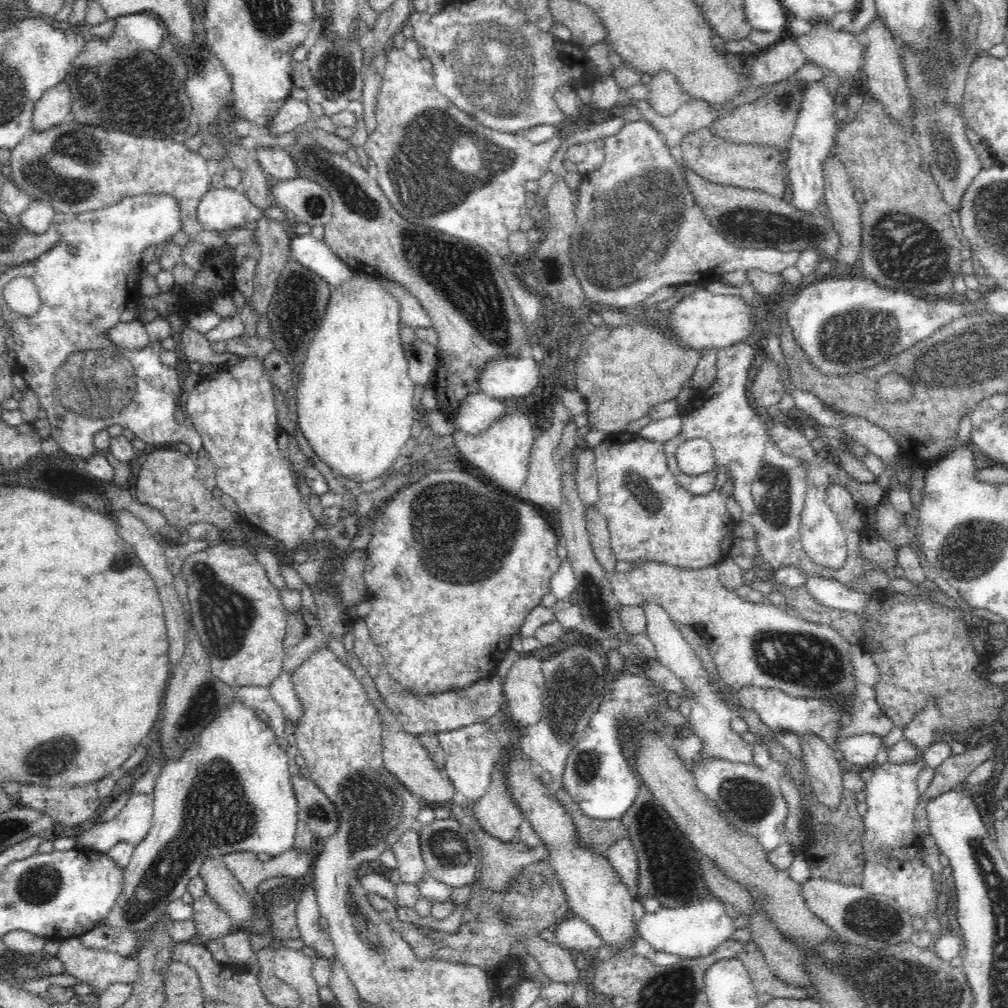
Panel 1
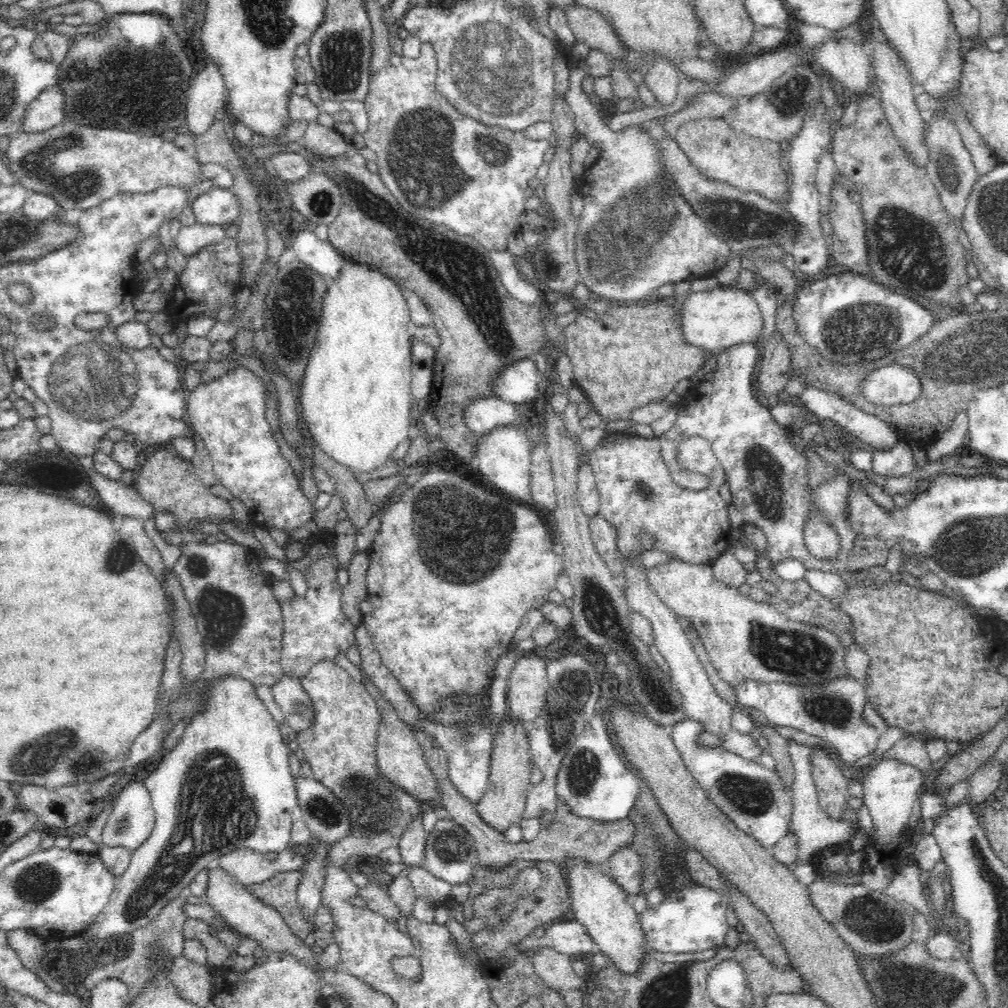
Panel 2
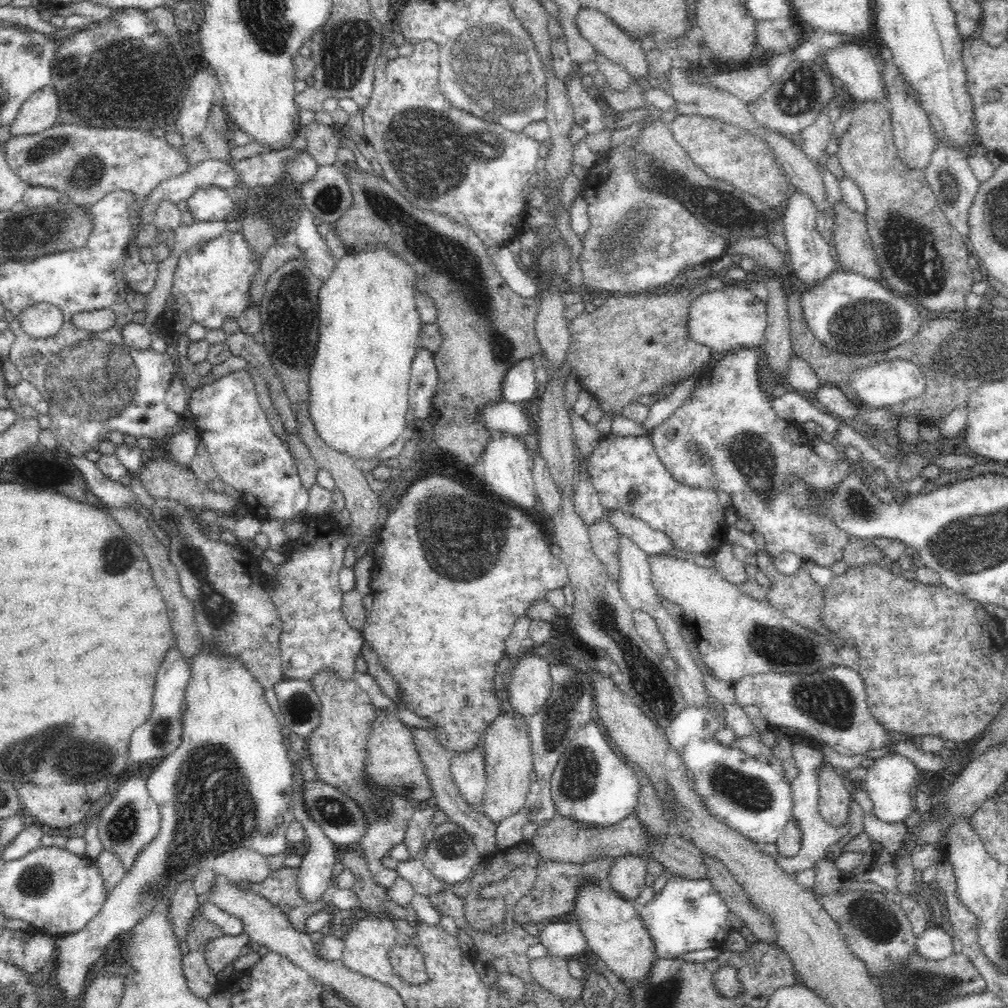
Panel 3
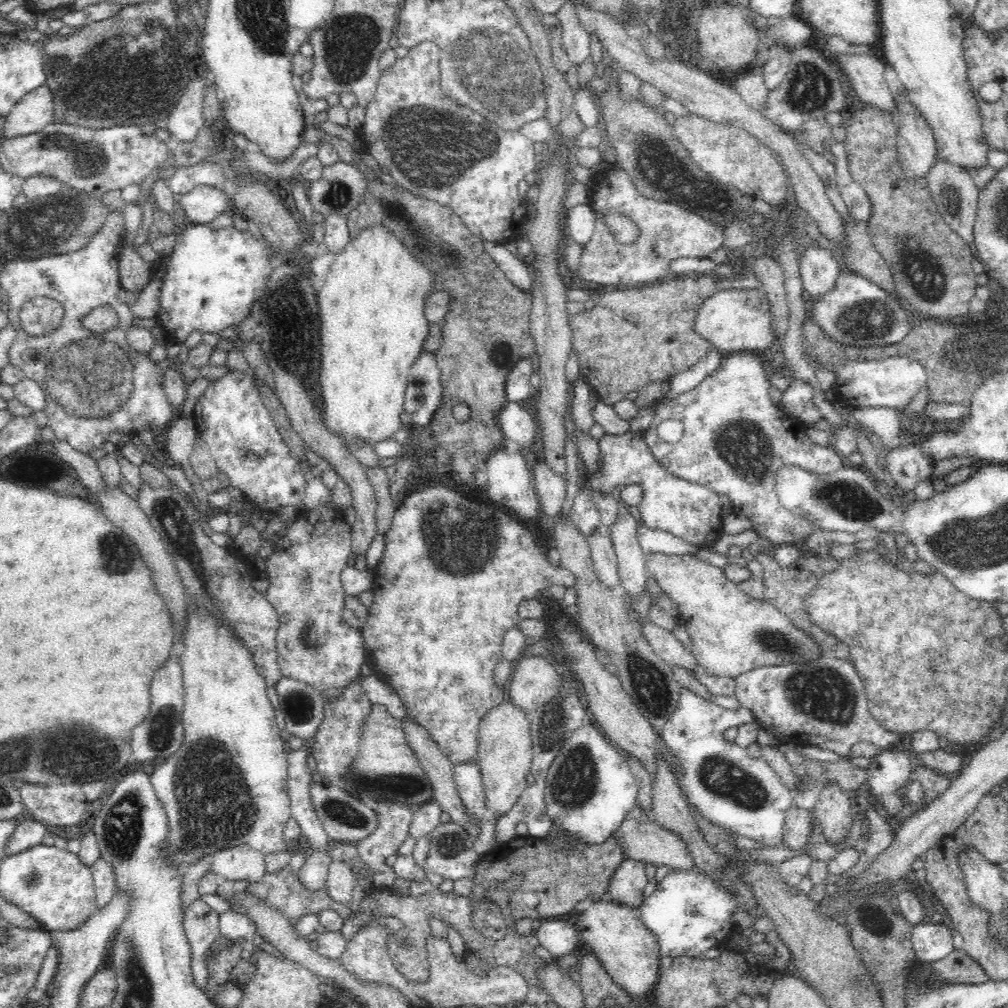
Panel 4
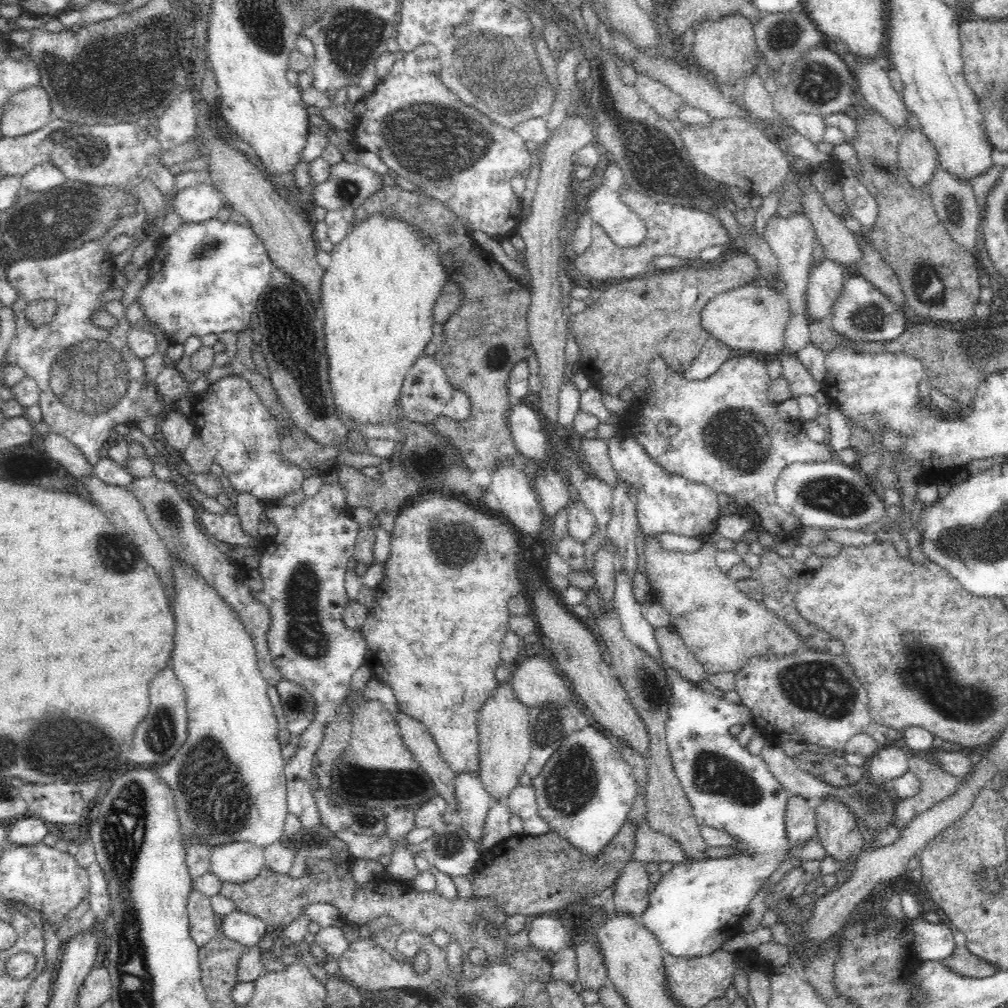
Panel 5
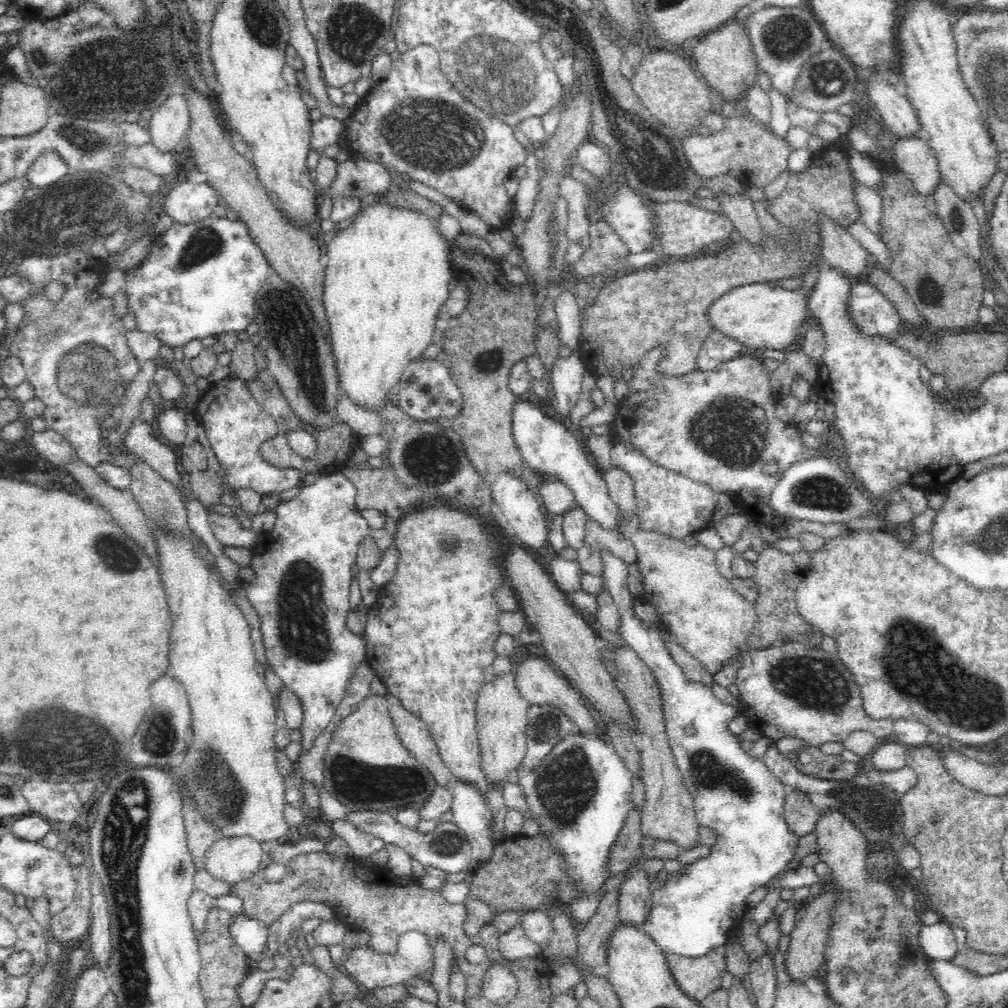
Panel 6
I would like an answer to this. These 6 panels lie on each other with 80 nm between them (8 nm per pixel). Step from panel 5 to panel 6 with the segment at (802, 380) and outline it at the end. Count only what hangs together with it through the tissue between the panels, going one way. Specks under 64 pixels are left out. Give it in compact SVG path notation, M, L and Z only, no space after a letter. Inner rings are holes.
M713 329L706 337L698 353L698 364L695 371L714 371L722 362L730 361L740 356L750 356L754 359L772 359L784 362L783 350L770 348L750 348L740 344L737 340L724 336L719 330Z

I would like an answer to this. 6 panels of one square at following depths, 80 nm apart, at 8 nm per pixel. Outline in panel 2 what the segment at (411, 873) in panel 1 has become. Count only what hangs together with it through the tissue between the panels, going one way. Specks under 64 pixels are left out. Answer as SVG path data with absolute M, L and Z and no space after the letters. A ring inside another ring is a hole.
M418 815L406 827L398 844L402 866L423 866L425 864L426 836L427 832L422 825L421 815Z

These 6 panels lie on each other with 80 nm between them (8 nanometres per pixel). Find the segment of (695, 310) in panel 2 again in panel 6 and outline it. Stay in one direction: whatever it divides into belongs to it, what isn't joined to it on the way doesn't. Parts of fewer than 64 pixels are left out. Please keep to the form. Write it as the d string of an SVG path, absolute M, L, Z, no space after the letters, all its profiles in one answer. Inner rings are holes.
M769 283L740 286L718 298L707 311L713 328L750 348L784 350L790 346L798 339L797 334L800 333L802 324L810 319L808 293L803 290L784 290Z

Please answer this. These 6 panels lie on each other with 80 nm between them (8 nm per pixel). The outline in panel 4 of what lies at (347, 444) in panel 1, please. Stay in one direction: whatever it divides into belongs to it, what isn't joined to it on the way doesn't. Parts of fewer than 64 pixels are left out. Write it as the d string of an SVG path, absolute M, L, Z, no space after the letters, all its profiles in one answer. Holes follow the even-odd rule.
M382 226L371 227L360 232L360 235L356 239L352 239L350 243L347 243L347 246L342 252L333 257L334 262L326 275L324 286L320 288L320 292L317 292L317 304L319 305L322 326L322 366L320 366L320 379L318 381L320 385L320 396L323 402L321 419L328 430L339 434L342 438L348 441L354 440L354 438L360 438L360 440L374 446L376 442L392 439L392 434L402 428L403 424L400 419L400 413L404 406L407 380L409 379L409 373L414 362L416 362L418 356L423 351L423 344L428 336L429 326L431 324L424 314L424 300L432 293L432 286L434 286L433 280L435 279L434 271L430 271L430 268L424 267L422 260L416 259L414 255L410 255L406 251L402 239L398 239L398 235L394 235L394 233Z

